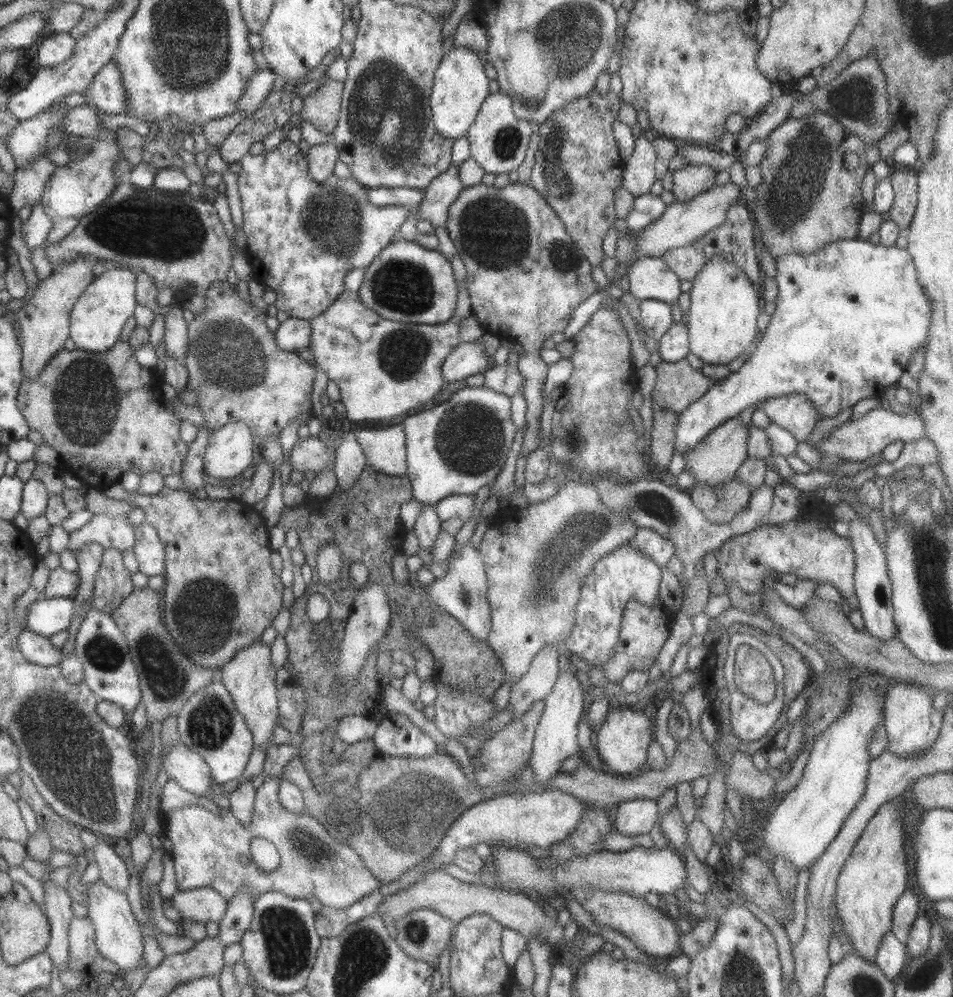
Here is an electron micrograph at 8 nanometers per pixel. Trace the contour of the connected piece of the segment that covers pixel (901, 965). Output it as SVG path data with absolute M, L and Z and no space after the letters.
M892 934L884 935L873 964L891 981L905 969L906 946Z

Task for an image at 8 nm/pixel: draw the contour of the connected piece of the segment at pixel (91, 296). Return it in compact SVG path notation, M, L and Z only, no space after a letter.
M114 268L97 277L76 303L71 316L71 337L78 348L105 353L118 344L128 320L135 316L139 305L138 282L138 275L126 268Z

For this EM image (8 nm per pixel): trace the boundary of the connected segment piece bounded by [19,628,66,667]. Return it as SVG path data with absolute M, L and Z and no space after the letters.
M29 628L20 635L19 645L32 662L43 667L57 665L66 656L62 649L52 644L50 637L42 636Z

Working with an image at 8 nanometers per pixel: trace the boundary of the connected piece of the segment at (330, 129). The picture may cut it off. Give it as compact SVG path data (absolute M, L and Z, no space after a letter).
M324 76L324 84L314 93L304 99L301 112L303 122L308 122L328 134L334 134L338 129L343 114L343 96L346 82Z

